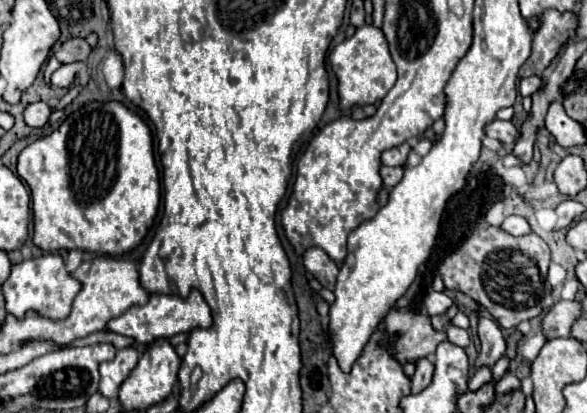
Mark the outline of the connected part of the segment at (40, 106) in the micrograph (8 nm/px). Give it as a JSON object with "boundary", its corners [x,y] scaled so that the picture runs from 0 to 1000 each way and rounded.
{"boundary":[[[58,247],[41,266],[41,291],[55,310],[72,310],[85,286],[85,257],[78,247]]]}

